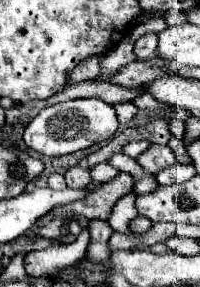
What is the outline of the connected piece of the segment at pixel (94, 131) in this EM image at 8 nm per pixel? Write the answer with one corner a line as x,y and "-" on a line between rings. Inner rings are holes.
78,98
44,108
38,116
34,116
24,130
24,142
30,150
44,156
64,156
106,142
116,134
116,130
118,118
112,104
102,102
100,98

